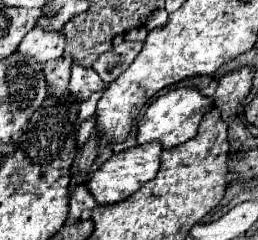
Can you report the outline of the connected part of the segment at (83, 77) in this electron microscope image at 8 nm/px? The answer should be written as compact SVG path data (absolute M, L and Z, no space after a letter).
M72 65L70 93L76 93L76 97L80 97L80 101L86 101L94 91L104 91L104 89L106 89L106 85L100 81L100 75L94 69Z

